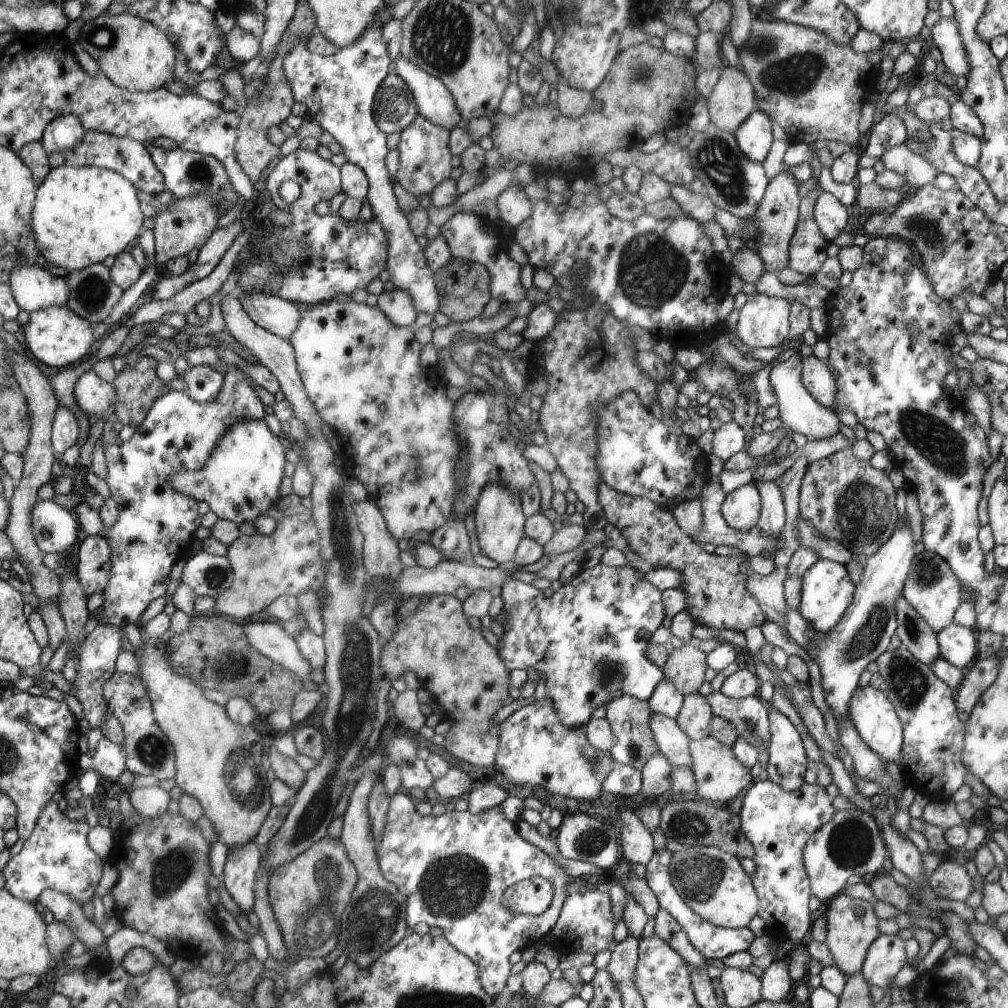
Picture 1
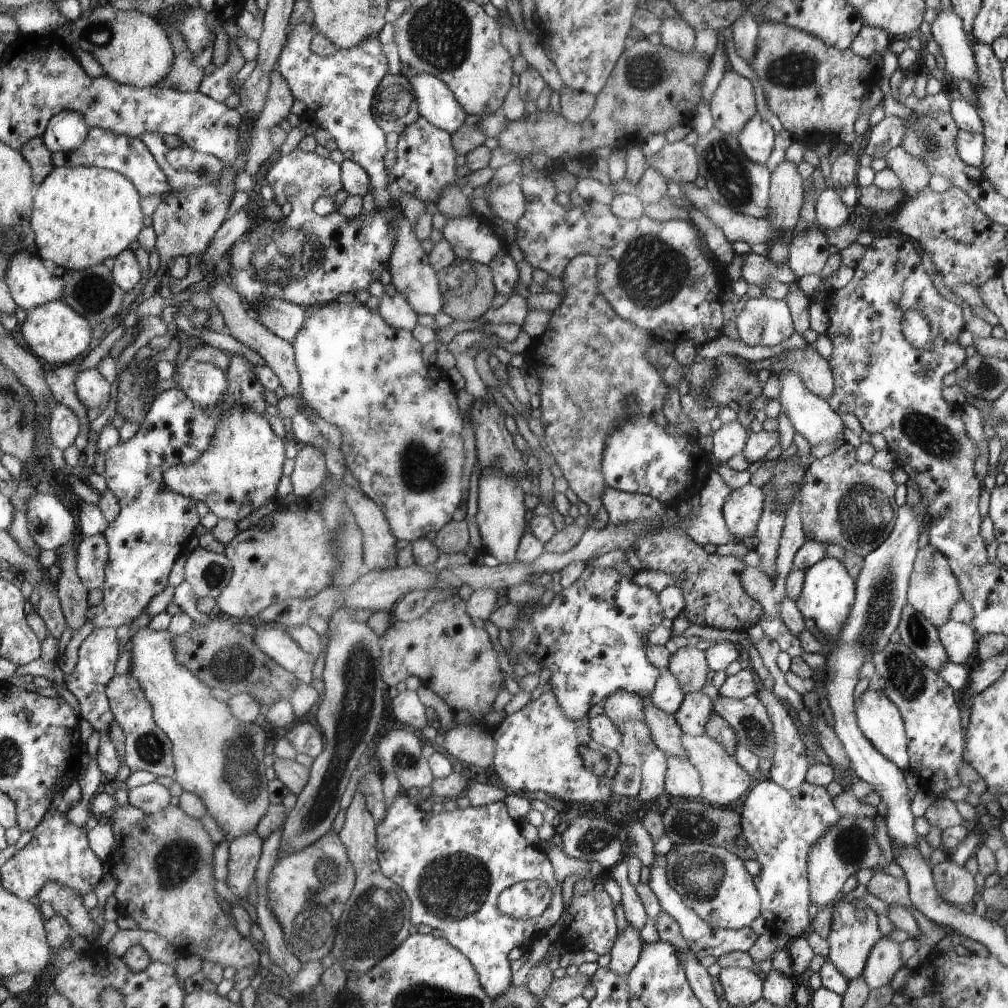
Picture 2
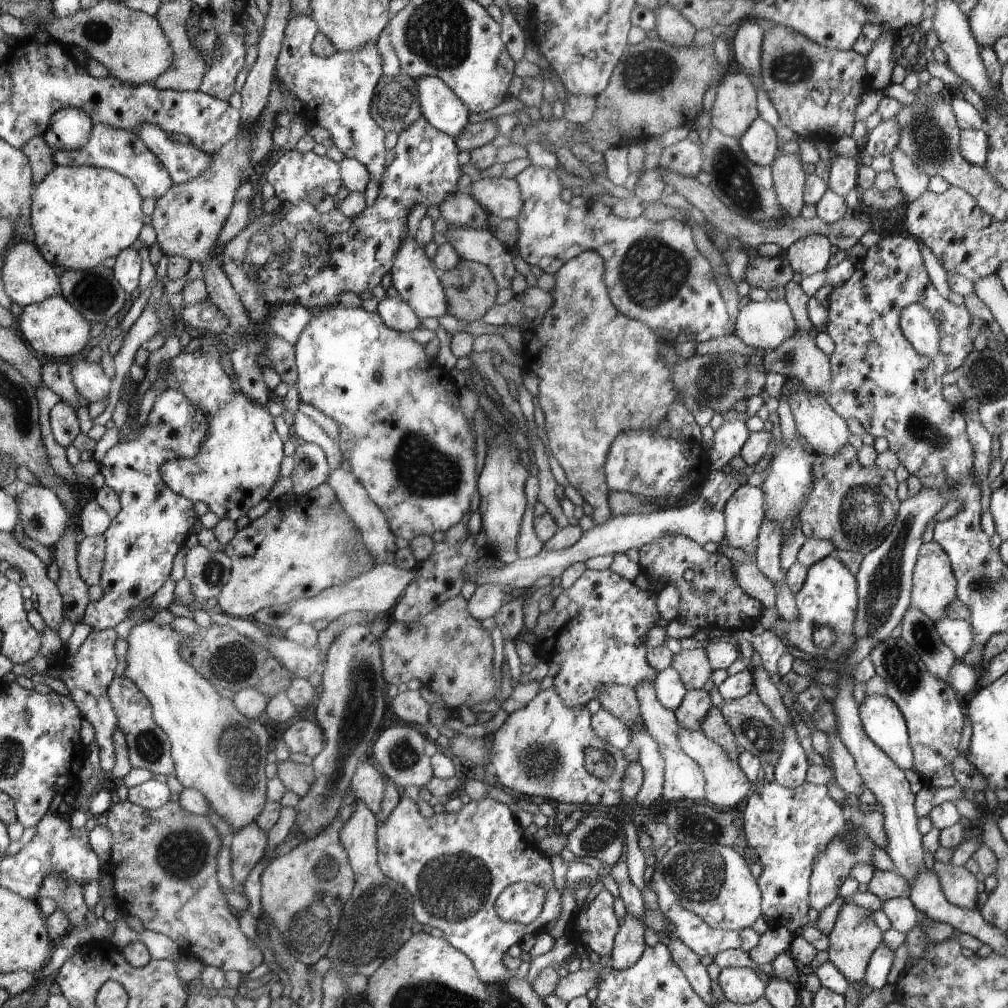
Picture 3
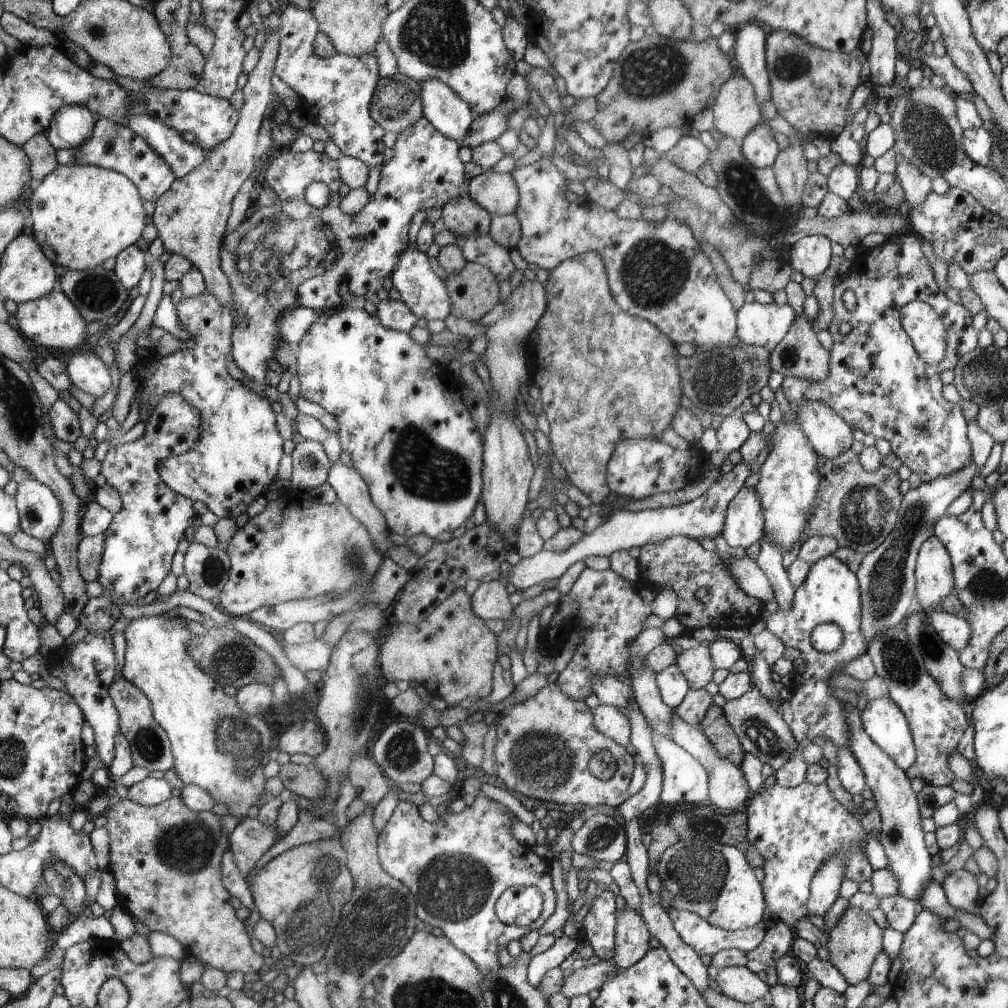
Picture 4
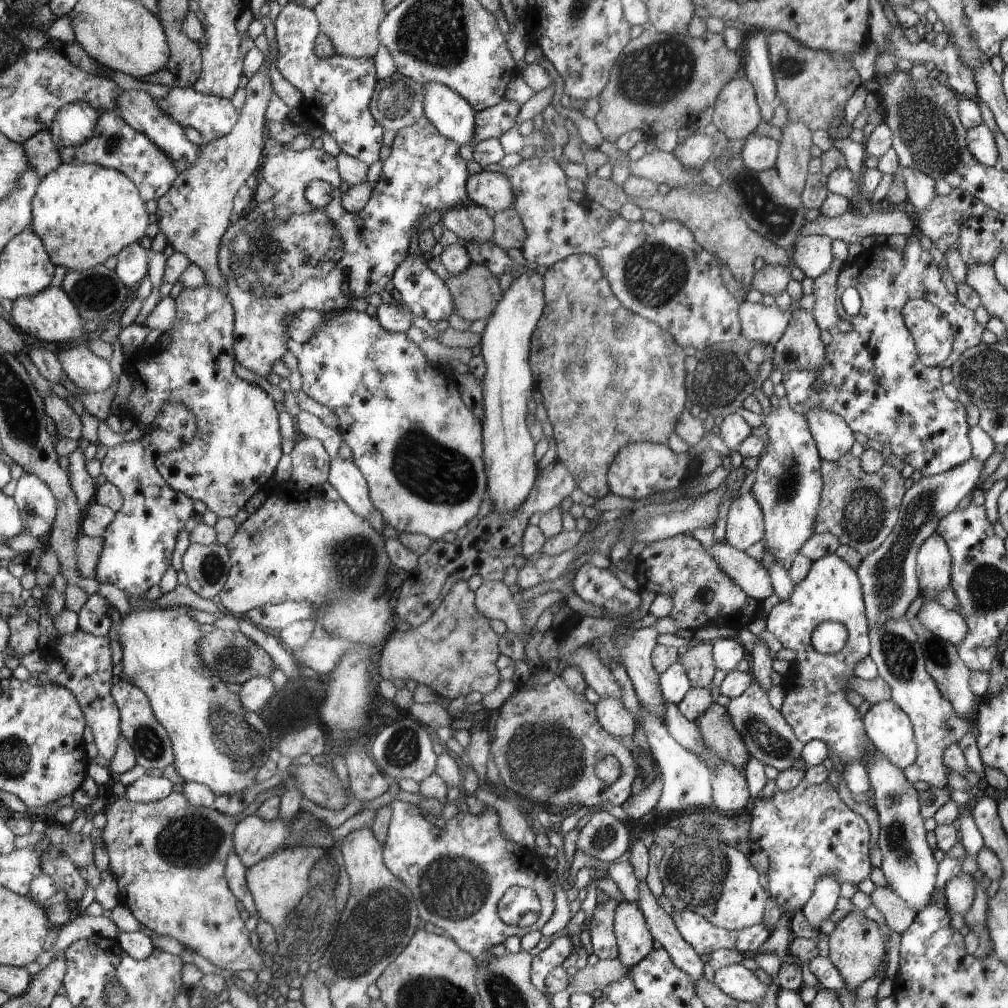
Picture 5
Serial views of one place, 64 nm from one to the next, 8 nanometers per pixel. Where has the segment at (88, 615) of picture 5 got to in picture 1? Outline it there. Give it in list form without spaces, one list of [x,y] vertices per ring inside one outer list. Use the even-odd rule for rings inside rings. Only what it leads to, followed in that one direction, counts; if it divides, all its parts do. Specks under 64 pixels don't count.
[[[232,367],[232,370],[225,375],[227,379],[224,380],[219,395],[212,402],[198,403],[187,393],[171,390],[154,404],[147,418],[135,428],[135,433],[130,440],[120,446],[113,444],[103,447],[108,469],[105,481],[109,486],[111,497],[118,505],[119,515],[116,524],[103,533],[112,548],[113,565],[108,584],[103,590],[104,604],[92,612],[92,616],[100,618],[100,624],[114,625],[118,628],[134,624],[152,600],[164,596],[170,568],[176,564],[176,560],[180,560],[190,550],[188,546],[194,538],[194,530],[198,530],[200,526],[199,500],[177,491],[169,477],[178,470],[194,471],[202,468],[211,456],[211,452],[217,447],[219,440],[233,425],[244,419],[260,420],[266,414],[265,406],[250,386],[252,380],[248,376],[236,367]]]

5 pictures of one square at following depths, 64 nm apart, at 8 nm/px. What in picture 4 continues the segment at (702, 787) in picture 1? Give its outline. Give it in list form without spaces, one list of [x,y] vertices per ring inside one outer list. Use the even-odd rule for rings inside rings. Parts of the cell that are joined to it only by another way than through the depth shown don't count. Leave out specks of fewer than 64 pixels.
[[[673,715],[672,740],[683,748],[688,754],[696,757],[704,766],[709,774],[709,800],[708,804],[722,812],[728,810],[740,810],[740,806],[750,798],[750,782],[747,780],[743,769],[736,763],[729,761],[724,755],[721,755],[719,749],[708,740],[707,735],[699,727],[693,727],[687,721],[682,720],[678,715]]]

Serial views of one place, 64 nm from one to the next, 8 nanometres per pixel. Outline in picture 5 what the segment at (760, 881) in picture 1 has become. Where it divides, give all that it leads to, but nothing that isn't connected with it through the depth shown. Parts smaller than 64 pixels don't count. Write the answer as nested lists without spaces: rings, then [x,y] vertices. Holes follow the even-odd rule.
[[[804,778],[792,790],[777,791],[768,799],[757,798],[754,808],[751,808],[749,813],[751,814],[749,837],[769,858],[769,869],[766,874],[768,892],[771,893],[772,902],[784,914],[794,915],[795,912],[803,910],[815,890],[816,881],[820,880],[822,875],[832,873],[840,880],[840,884],[842,882],[858,884],[861,880],[869,878],[872,872],[869,859],[871,834],[867,820],[850,810],[827,781],[816,786]]]

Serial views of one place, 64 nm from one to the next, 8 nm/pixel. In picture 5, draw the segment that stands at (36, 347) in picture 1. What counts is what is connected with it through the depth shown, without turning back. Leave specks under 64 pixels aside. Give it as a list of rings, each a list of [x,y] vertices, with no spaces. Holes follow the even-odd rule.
[[[50,286],[46,291],[40,291],[33,297],[19,297],[13,301],[12,316],[16,326],[42,340],[52,344],[70,344],[72,340],[78,340],[82,336],[82,318],[78,316],[78,310],[72,299],[64,292],[62,287]]]

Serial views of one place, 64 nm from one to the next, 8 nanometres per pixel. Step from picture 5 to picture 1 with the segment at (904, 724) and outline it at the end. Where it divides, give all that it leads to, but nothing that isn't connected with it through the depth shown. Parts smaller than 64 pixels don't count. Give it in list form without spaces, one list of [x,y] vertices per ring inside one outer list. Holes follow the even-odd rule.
[[[871,684],[859,687],[850,699],[848,712],[850,720],[854,723],[854,728],[863,741],[884,761],[895,762],[901,766],[903,763],[904,726],[891,700],[888,700],[887,693]]]

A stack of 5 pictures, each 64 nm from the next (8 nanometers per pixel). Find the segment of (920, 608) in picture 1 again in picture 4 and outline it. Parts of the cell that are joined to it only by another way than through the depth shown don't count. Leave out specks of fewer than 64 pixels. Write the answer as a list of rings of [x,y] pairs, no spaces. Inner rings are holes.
[[[932,536],[923,543],[915,576],[918,578],[915,598],[922,612],[942,608],[943,600],[955,590],[951,558],[943,541]]]

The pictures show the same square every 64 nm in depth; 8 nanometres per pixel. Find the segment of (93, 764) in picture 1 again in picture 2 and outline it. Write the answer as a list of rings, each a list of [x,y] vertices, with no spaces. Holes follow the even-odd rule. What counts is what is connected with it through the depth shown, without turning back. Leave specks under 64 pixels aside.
[[[95,627],[90,635],[82,641],[79,659],[73,674],[65,675],[65,685],[76,696],[80,704],[80,716],[88,720],[94,730],[100,732],[100,743],[96,756],[96,764],[104,774],[115,774],[123,764],[121,754],[116,744],[109,736],[109,724],[115,720],[107,697],[107,684],[114,678],[114,664],[120,654],[120,642],[116,638],[116,627]]]

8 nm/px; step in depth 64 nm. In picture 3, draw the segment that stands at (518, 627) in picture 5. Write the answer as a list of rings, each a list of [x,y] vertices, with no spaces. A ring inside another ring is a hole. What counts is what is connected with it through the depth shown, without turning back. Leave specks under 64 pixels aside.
[[[488,584],[476,587],[474,594],[467,600],[467,608],[476,620],[497,617],[501,609],[504,593],[502,587]]]

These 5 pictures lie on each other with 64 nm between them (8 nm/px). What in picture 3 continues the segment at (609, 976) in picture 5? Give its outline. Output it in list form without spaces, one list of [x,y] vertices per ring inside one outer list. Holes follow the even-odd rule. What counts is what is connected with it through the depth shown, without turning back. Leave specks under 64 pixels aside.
[[[593,966],[593,969],[597,970],[578,969],[576,972],[560,977],[553,988],[553,994],[567,1003],[579,996],[586,995],[590,988],[597,986],[602,967]]]

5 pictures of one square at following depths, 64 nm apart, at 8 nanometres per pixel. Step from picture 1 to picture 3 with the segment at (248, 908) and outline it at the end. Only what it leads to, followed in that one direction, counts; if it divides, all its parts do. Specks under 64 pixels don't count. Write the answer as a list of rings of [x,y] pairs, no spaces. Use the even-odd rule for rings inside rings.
[[[256,822],[233,834],[229,849],[234,882],[244,885],[252,868],[265,856],[268,839],[267,833]]]

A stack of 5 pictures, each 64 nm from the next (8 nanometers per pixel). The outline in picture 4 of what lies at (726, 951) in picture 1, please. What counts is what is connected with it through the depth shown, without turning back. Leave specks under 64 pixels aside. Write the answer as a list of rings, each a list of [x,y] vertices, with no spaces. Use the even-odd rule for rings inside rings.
[[[672,907],[666,910],[680,938],[700,956],[714,957],[724,949],[738,949],[745,953],[754,950],[762,941],[765,930],[757,927],[727,931],[708,924],[696,913]]]

